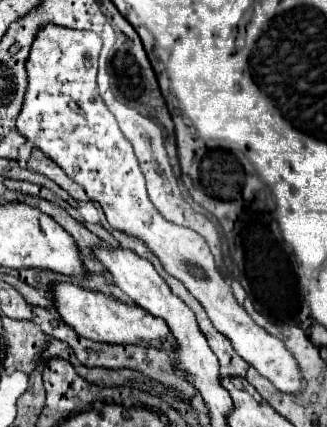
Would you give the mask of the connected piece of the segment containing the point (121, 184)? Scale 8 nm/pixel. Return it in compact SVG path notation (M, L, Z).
M42 25L42 29L38 29L26 62L28 88L22 111L16 119L18 133L58 163L68 177L104 209L104 215L114 229L132 239L140 239L146 249L160 259L164 269L186 285L206 309L212 325L232 341L236 353L244 361L256 367L258 373L270 379L282 393L298 395L306 381L284 341L258 327L236 301L230 285L220 275L206 241L196 231L164 219L150 201L134 149L118 129L116 117L106 109L96 87L100 47L102 41L92 31L76 31L62 25Z

